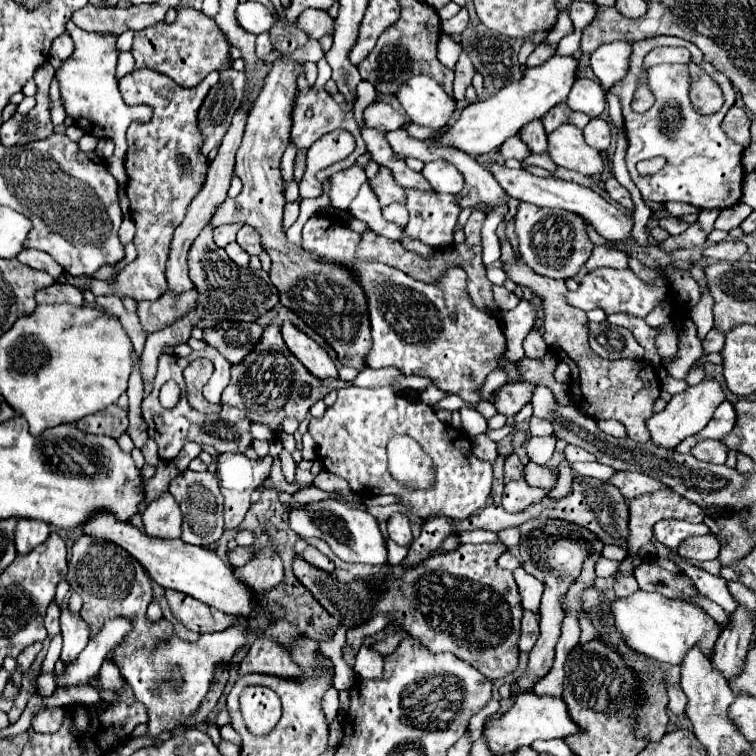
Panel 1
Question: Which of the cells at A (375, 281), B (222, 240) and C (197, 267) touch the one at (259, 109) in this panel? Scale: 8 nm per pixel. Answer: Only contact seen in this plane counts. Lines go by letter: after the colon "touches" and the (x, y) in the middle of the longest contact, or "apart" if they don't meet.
A: touches (367, 310)
B: touches (228, 224)
C: touches (274, 286)

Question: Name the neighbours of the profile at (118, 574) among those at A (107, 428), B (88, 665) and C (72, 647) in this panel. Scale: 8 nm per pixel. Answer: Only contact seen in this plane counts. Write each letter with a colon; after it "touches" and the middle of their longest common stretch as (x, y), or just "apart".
A: apart
B: touches (125, 637)
C: touches (86, 621)

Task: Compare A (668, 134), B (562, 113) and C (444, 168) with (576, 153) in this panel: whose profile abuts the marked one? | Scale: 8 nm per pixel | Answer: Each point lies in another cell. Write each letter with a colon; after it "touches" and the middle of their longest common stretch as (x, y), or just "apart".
A: apart
B: touches (564, 124)
C: apart

